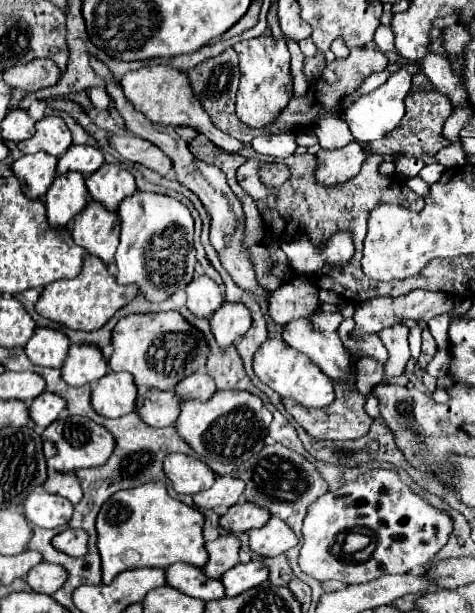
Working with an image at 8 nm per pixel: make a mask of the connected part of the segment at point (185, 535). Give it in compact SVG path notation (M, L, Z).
M144 483L134 489L116 491L96 517L98 553L102 561L102 583L108 585L118 573L138 567L166 569L172 563L204 567L208 555L202 539L204 515L172 499L162 483Z

